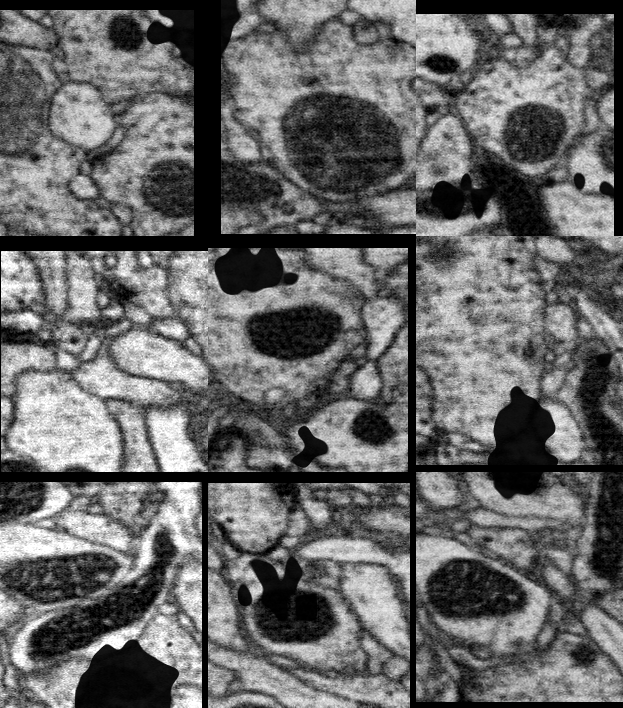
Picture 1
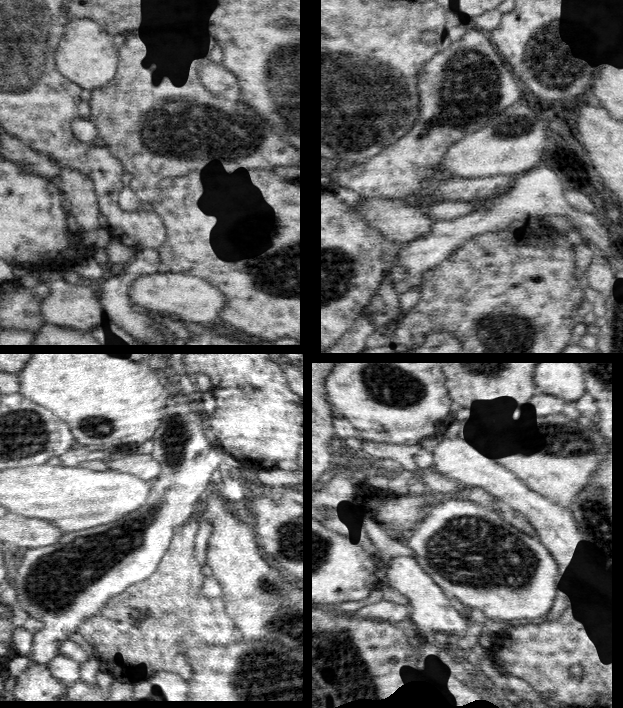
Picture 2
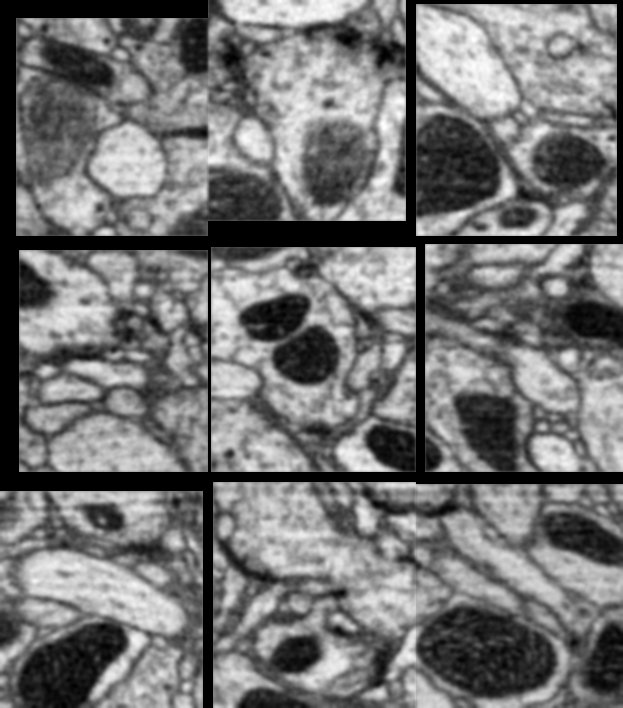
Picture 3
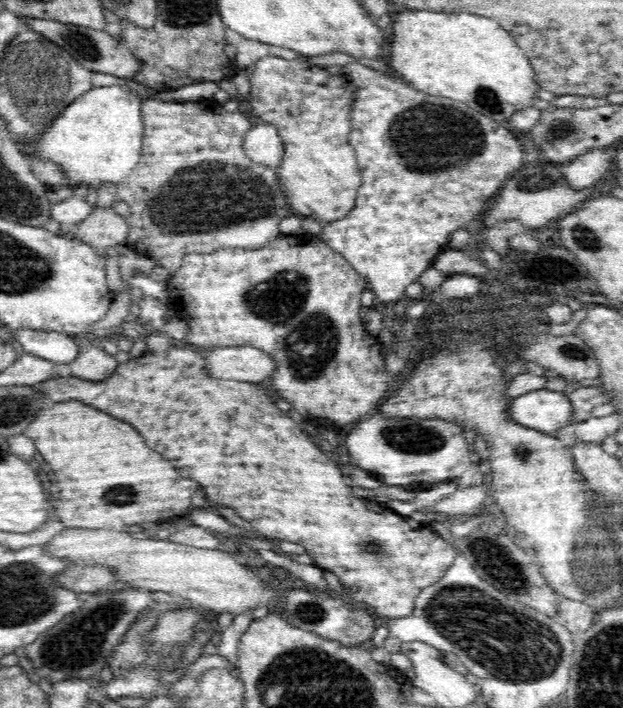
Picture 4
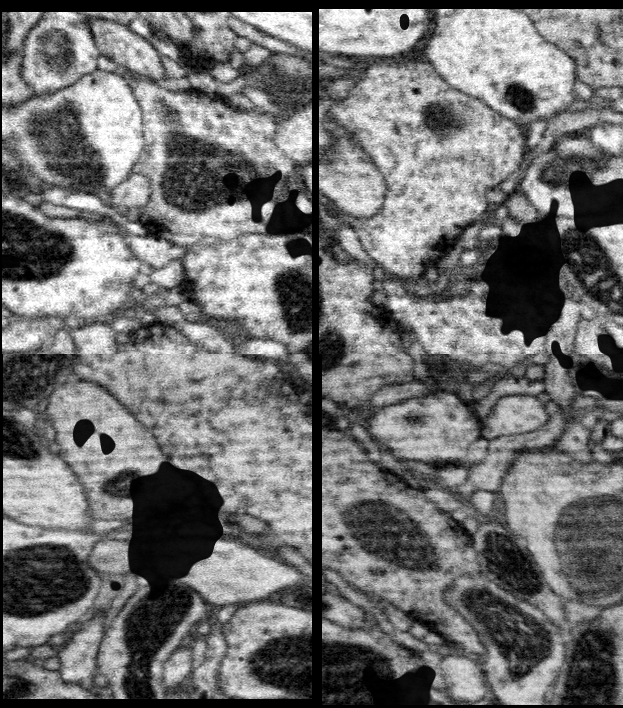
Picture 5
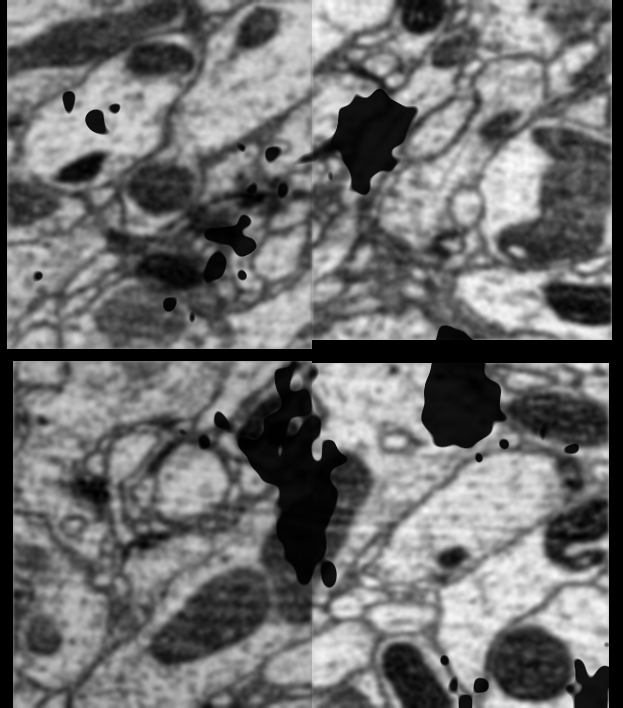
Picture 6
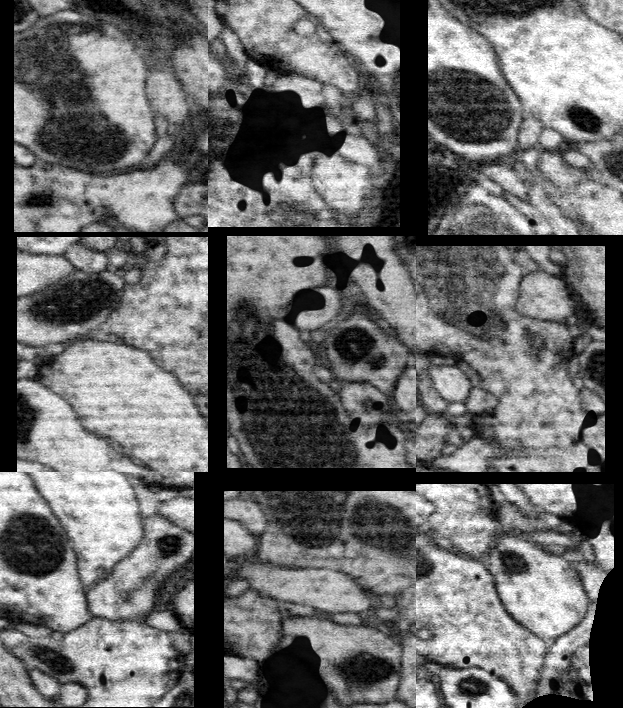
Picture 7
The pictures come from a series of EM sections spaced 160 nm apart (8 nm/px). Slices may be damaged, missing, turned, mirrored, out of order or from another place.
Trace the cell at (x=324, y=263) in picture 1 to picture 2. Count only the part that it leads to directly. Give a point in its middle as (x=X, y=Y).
(x=404, y=222)

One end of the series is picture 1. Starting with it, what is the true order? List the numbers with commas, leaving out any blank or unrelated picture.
1, 2, 3, 4, 5, 6, 7

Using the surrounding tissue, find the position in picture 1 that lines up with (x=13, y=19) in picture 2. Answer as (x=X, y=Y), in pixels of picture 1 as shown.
(x=11, y=88)

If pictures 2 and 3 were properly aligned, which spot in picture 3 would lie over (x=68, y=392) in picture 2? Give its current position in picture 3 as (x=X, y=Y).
(x=85, y=463)

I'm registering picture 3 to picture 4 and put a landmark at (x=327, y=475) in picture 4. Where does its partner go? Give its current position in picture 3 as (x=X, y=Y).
(x=329, y=494)

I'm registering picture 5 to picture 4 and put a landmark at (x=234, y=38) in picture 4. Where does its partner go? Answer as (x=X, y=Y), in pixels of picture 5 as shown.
(x=235, y=27)

